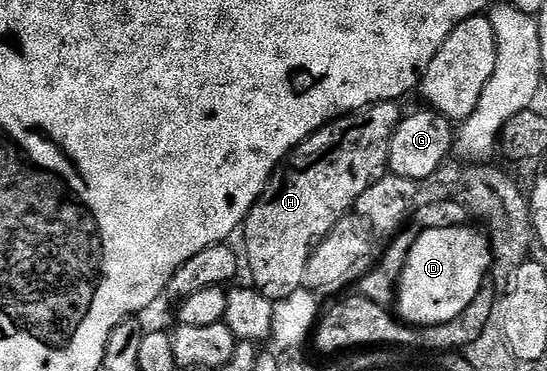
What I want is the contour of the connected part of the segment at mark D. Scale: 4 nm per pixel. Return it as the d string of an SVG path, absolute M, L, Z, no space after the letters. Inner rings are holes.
M470 224L458 225L457 227L445 227L444 229L430 229L425 231L413 243L409 251L404 270L401 271L397 288L398 316L409 326L428 327L448 323L461 315L473 298L481 291L483 281L489 277L493 269L491 242L488 234L471 229Z

